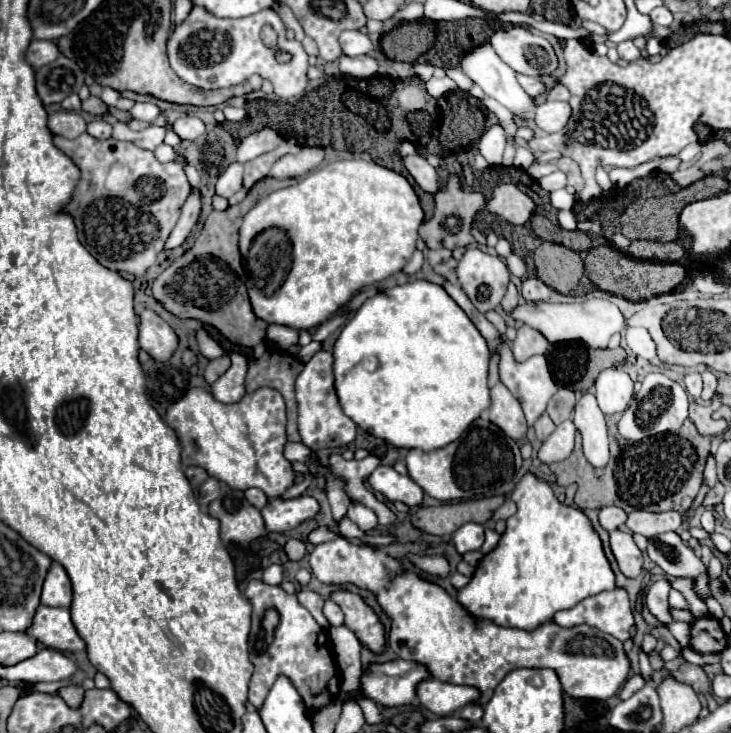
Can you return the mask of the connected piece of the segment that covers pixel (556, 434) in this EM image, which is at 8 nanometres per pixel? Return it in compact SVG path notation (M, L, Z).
M563 421L541 443L541 449L537 453L537 459L541 463L547 463L547 465L567 459L571 455L571 451L573 451L573 439L575 439L575 425L571 421Z

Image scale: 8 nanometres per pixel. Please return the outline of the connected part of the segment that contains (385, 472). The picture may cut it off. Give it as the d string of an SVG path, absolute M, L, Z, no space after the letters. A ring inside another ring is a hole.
M379 465L369 475L369 483L389 501L401 501L407 507L421 507L423 503L423 489L409 475L399 475L393 467Z

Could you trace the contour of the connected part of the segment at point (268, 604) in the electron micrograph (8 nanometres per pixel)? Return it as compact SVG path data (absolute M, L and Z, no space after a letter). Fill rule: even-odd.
M253 579L253 581L249 581L245 595L253 603L253 627L251 627L251 637L249 637L249 641L251 641L249 653L251 653L255 671L253 671L253 677L249 683L249 703L253 703L259 709L263 705L273 681L277 679L277 675L283 673L289 679L293 679L293 685L305 699L305 705L309 711L317 711L317 709L325 707L325 703L329 703L339 693L339 673L335 669L331 649L327 653L325 631L311 617L311 613L303 605L299 605L297 597L293 593L283 591L279 585L267 585L261 579ZM271 609L277 611L279 623L273 629L273 641L265 649L257 651L255 641L261 639L263 633L267 633L263 627L263 619L265 619L267 611L271 611Z

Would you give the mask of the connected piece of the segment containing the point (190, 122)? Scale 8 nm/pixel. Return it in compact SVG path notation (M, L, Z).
M187 115L187 117L181 117L181 119L177 119L177 121L173 123L173 131L175 131L181 139L193 141L193 139L197 139L197 137L203 135L205 125L203 125L201 119L197 119L197 117L193 117L193 115Z

